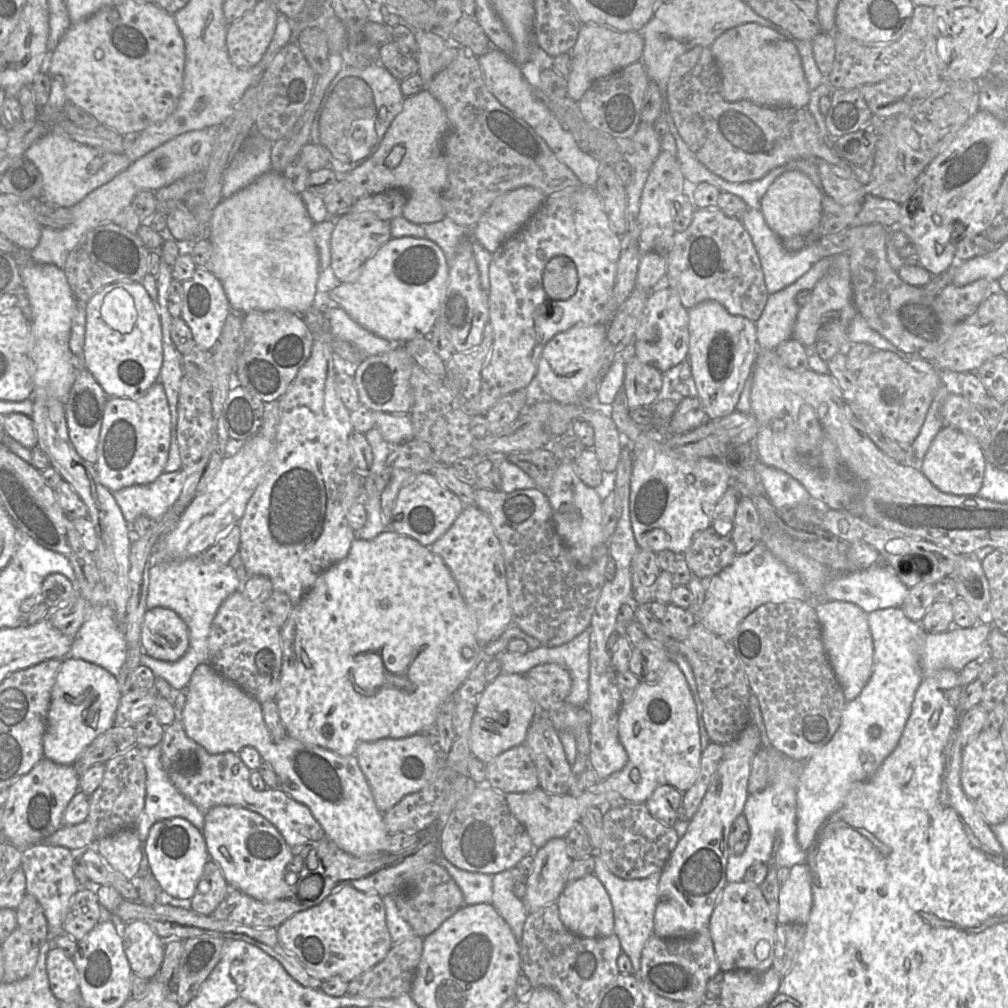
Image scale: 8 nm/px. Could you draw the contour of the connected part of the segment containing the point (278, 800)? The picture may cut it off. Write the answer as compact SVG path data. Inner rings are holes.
M176 720L163 727L160 742L162 766L175 788L204 814L215 806L236 806L254 811L272 823L292 849L326 837L321 825L306 805L278 788L255 790L250 783L251 770L238 754L230 751L208 753L186 735L182 724Z

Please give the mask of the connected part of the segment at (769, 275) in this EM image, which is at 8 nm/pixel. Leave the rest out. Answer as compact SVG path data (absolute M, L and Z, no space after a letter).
M748 208L742 217L742 224L750 235L760 259L768 293L777 292L793 283L820 260L819 246L821 244L807 244L798 252L786 251L781 244L781 238L768 227L762 212L758 209Z

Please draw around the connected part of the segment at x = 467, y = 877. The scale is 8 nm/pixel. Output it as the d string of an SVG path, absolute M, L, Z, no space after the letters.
M442 855L438 857L437 862L447 870L460 888L466 906L481 903L492 904L493 875L459 869Z

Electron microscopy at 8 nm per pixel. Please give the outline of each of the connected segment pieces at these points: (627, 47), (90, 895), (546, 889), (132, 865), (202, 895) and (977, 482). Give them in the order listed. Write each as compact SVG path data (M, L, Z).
M583 24L575 45L569 51L572 58L572 68L567 78L568 97L578 103L596 80L642 61L643 50L644 37L642 32L619 32L599 25Z
M80 889L69 903L64 920L64 933L74 940L82 940L102 920L102 906L98 896L89 889Z
M564 837L551 839L536 851L533 871L525 878L526 895L522 899L529 913L557 901L569 883L572 861Z
M135 828L121 830L97 841L97 852L105 862L127 880L136 880L144 855L144 843Z
M208 860L197 881L195 893L191 898L190 909L201 915L211 915L224 900L229 888L230 885L220 866L213 860Z
M943 426L935 435L918 468L944 493L976 495L983 484L985 466L983 449L976 439L955 428Z

